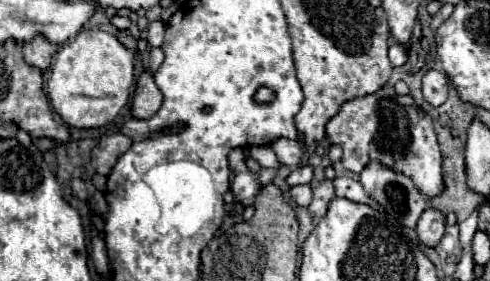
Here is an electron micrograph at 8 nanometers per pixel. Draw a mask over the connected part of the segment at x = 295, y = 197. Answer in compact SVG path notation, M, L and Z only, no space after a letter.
M296 185L290 189L290 197L298 207L308 207L312 201L312 189L310 185Z

